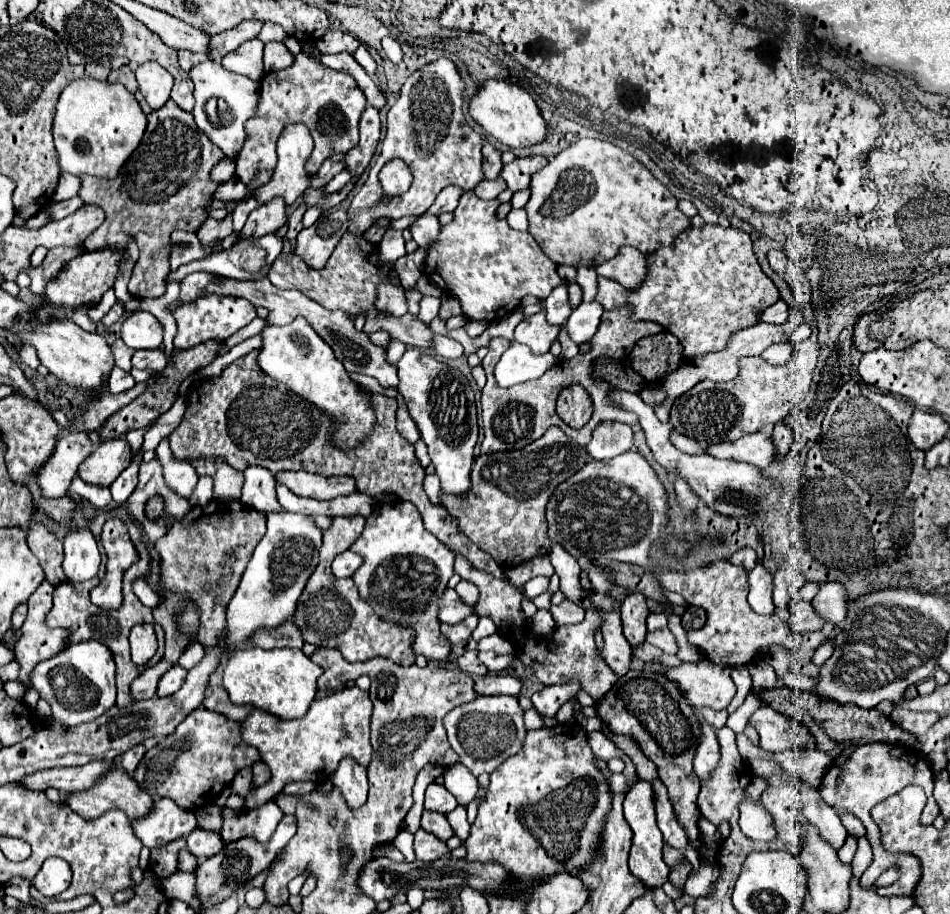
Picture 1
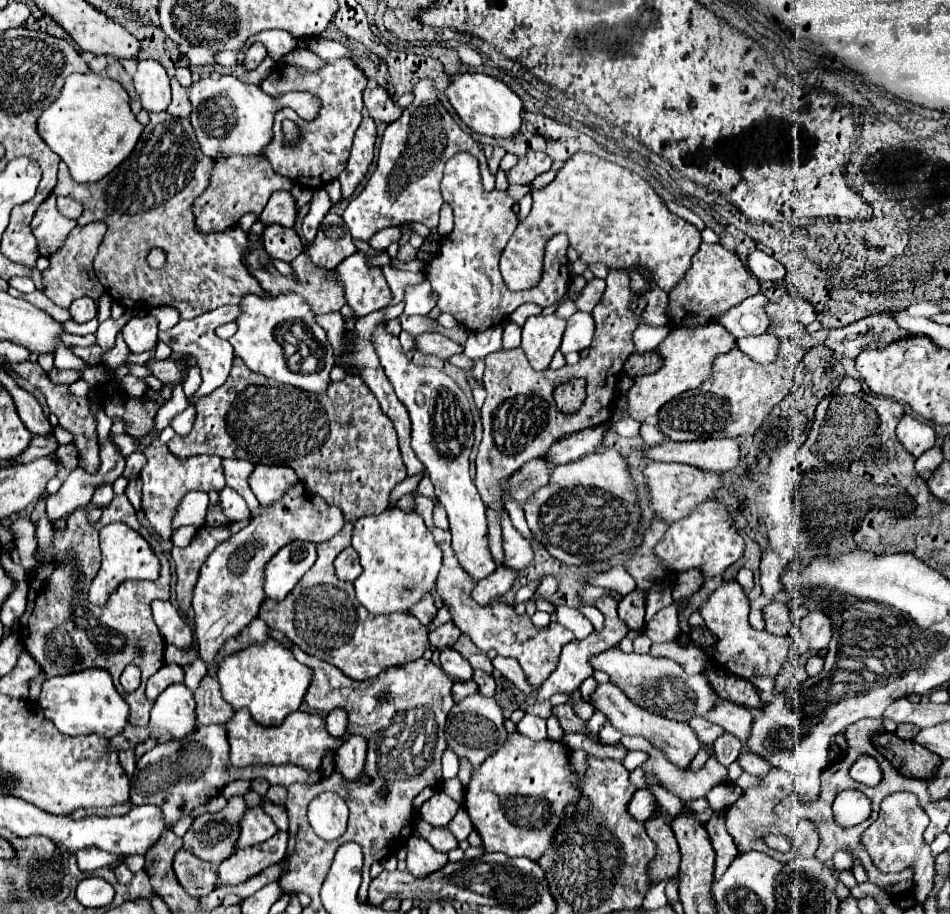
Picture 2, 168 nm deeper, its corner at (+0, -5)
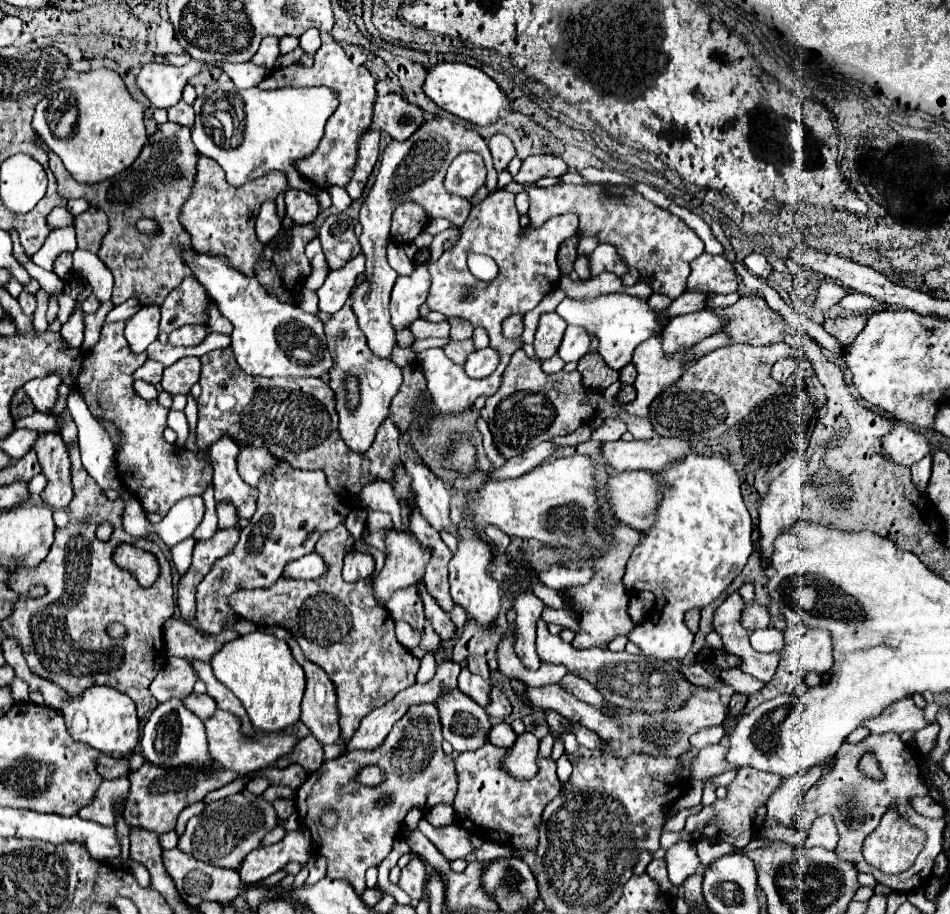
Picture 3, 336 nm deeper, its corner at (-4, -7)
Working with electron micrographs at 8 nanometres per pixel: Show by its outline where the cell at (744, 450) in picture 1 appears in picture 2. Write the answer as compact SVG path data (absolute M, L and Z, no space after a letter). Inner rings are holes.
M736 438L724 440L696 440L696 442L664 442L654 448L646 448L650 460L660 462L684 462L702 470L726 472L740 464L740 442Z

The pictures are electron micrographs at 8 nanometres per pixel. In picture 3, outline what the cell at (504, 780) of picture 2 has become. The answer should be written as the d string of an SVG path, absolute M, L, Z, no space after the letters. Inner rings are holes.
M484 744L474 752L462 752L454 760L458 794L452 806L456 812L456 822L466 830L476 832L484 840L506 842L514 846L516 856L522 856L526 850L536 846L542 810L554 796L558 796L562 784L556 776L556 764L550 758L538 758L540 772L530 782L520 782L500 768L502 754L506 754L506 748Z

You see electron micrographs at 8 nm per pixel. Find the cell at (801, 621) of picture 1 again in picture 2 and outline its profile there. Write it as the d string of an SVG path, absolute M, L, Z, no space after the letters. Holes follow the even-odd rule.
M770 602L768 606L764 606L764 620L766 620L766 630L776 636L788 636L790 630L796 626L790 618L788 604L782 602Z

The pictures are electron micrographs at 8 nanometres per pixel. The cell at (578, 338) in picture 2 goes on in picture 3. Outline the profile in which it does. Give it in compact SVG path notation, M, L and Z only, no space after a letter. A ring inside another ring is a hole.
M568 326L562 344L558 348L558 356L564 362L578 362L588 350L590 350L590 336L586 334L586 330L578 326Z

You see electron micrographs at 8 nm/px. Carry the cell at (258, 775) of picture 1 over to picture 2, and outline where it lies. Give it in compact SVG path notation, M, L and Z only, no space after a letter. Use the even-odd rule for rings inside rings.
M270 786L268 792L266 792L266 798L268 798L272 804L284 804L284 800L286 800L286 788Z

